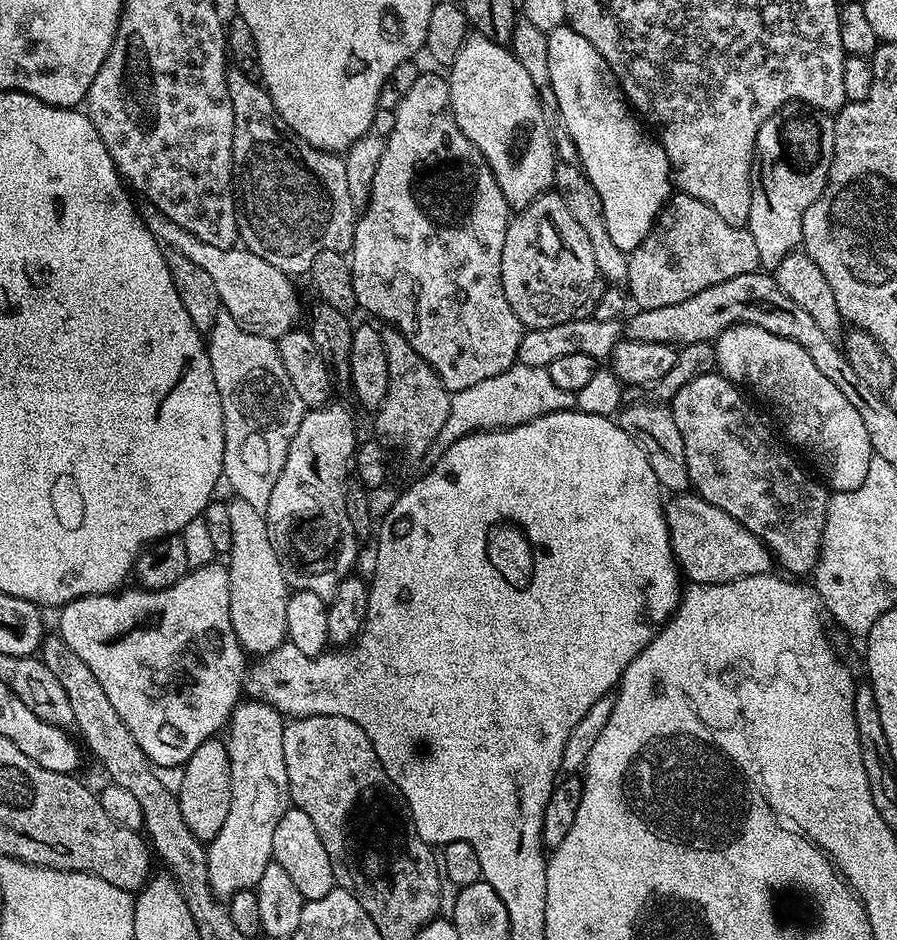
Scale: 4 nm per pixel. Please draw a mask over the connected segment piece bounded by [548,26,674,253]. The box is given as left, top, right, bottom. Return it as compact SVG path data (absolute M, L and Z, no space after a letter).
M567 26L555 28L548 33L548 49L548 69L550 82L554 86L554 98L558 98L558 110L566 122L566 130L570 130L570 138L580 155L580 165L586 170L590 182L594 182L598 198L602 198L606 230L610 230L610 238L618 245L618 250L630 253L644 241L661 208L673 195L672 167L666 158L666 150L660 145L659 139L651 135L648 137L644 133L643 123L636 124L637 117L624 99L620 84L610 70L606 58L602 58L602 54L598 54L598 50L594 50L594 46L590 46L590 42L586 42L586 38L578 34L578 30Z

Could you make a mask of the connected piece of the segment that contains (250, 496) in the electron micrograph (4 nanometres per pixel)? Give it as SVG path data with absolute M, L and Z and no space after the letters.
M228 312L218 314L212 331L207 333L208 357L214 370L214 386L218 386L218 398L222 402L222 418L224 419L224 474L223 479L233 488L239 499L250 502L250 506L264 509L270 498L270 490L274 490L274 482L278 482L278 474L286 462L286 450L290 446L290 438L294 438L294 430L298 430L298 422L302 422L305 414L302 398L290 386L290 378L286 378L286 369L282 366L282 358L276 349L277 341L268 340L253 332L248 332Z

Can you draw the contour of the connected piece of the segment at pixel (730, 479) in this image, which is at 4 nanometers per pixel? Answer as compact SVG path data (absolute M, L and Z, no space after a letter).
M713 370L674 394L670 407L674 426L682 434L691 487L695 495L730 514L766 544L785 573L804 578L800 576L809 575L820 560L829 489L800 469L789 449L776 441L739 390L733 381Z

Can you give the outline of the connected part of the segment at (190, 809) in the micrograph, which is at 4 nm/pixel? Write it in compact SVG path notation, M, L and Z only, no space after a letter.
M220 738L202 742L202 746L198 746L198 750L194 750L192 757L184 763L180 774L176 801L182 810L182 819L194 838L211 842L218 830L222 830L222 822L226 822L226 813L230 811L230 758L227 743Z

